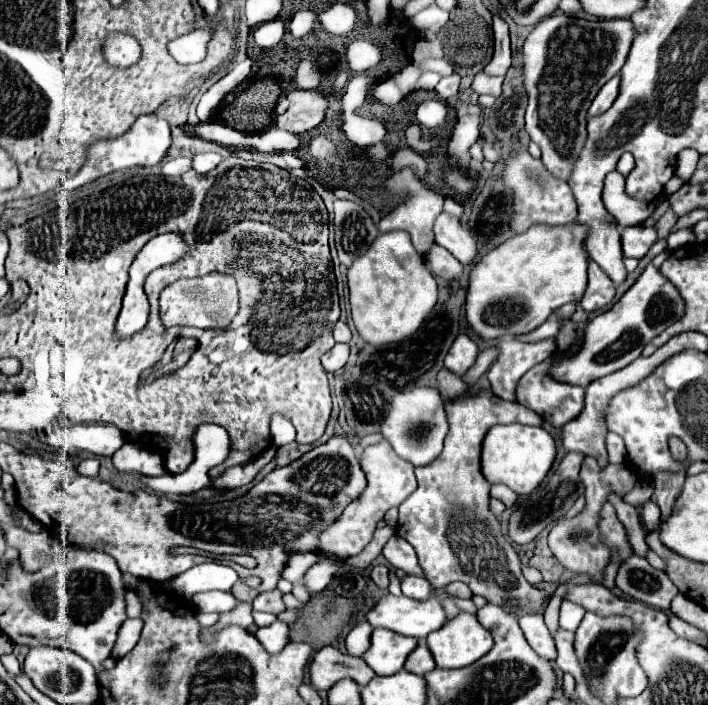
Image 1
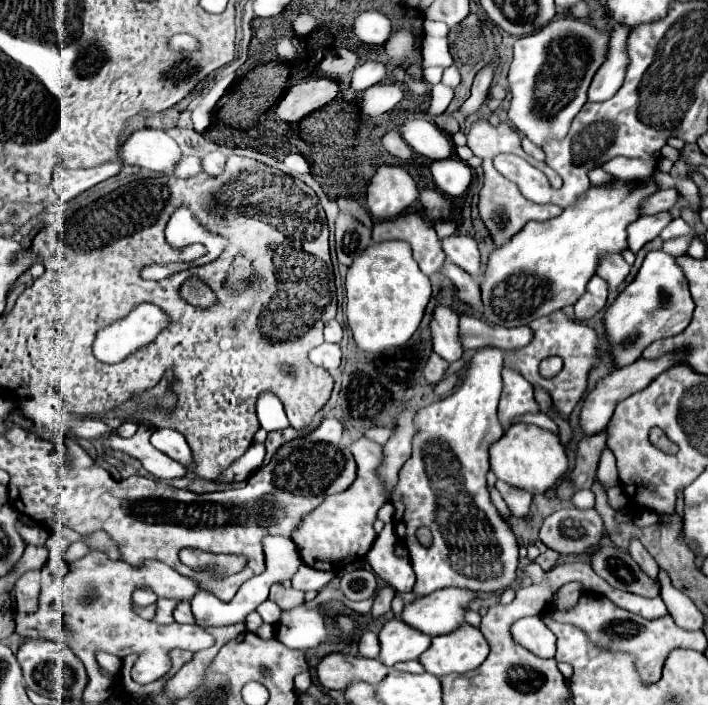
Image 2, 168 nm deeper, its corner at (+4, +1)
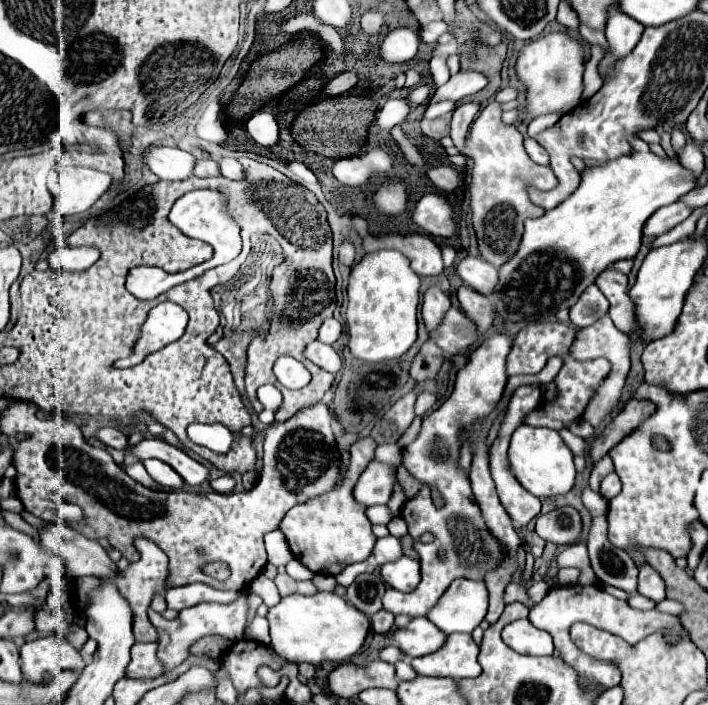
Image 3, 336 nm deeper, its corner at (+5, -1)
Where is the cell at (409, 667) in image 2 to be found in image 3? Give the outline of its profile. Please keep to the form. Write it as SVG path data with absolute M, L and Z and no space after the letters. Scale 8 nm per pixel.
M402 660L402 662L396 662L396 676L398 676L400 682L404 682L404 680L414 680L414 678L416 678L416 672L414 672L414 668L410 666L408 660Z

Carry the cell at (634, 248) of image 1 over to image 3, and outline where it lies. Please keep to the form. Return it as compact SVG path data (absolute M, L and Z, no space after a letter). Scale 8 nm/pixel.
M680 202L664 206L664 208L656 210L656 214L652 214L652 218L646 222L644 236L660 236L660 234L668 232L670 228L674 228L676 224L684 222L690 214L692 214L692 208L688 208L686 204L680 204Z

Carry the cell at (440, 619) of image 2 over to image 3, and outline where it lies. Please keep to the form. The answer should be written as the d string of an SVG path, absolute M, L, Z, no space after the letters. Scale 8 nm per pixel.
M454 580L428 618L444 632L470 634L488 612L488 588L482 580Z

